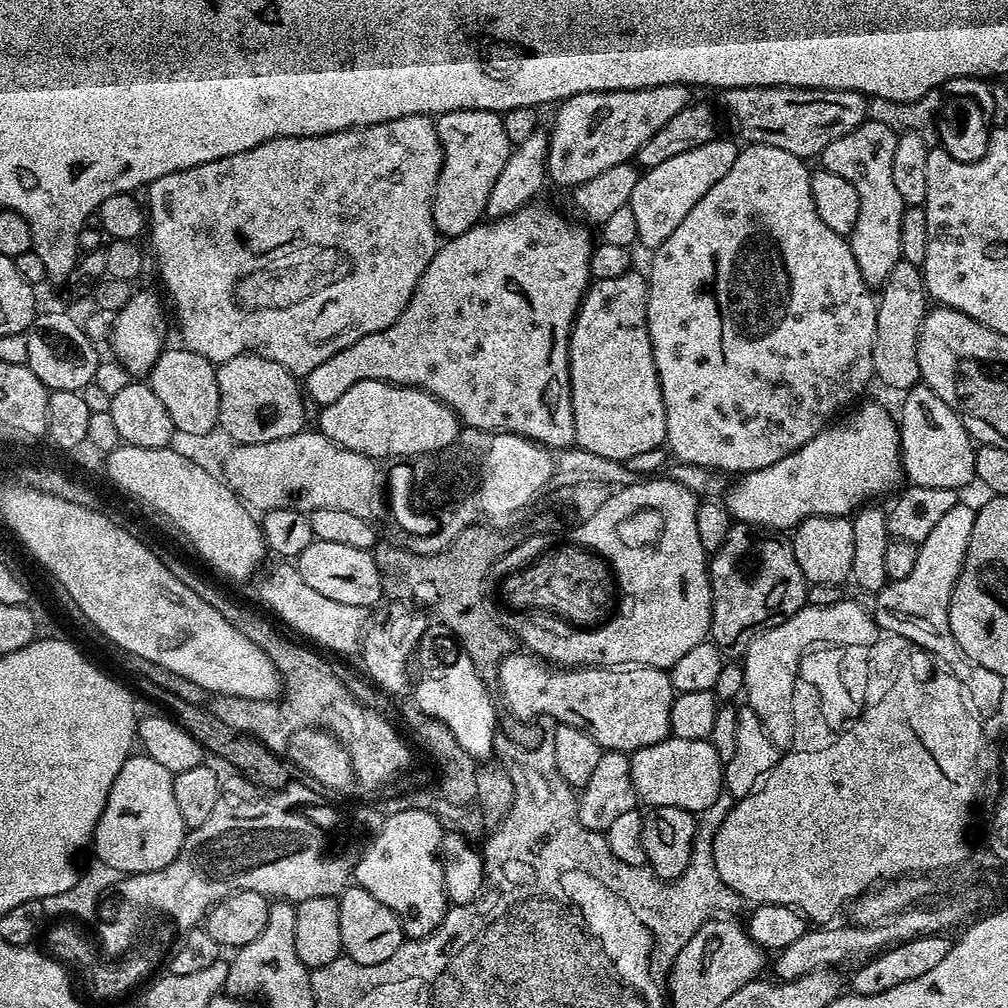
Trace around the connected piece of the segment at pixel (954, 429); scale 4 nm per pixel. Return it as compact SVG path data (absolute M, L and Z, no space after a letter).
M923 382L903 393L898 412L900 462L909 485L942 486L963 490L976 480L977 445L962 426L960 415Z

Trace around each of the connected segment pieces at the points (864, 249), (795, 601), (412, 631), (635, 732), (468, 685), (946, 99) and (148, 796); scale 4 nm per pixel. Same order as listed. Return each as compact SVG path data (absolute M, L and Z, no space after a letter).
M865 119L850 134L834 138L830 146L820 151L819 167L830 170L846 178L854 191L858 193L858 226L854 226L850 243L854 262L869 286L882 286L900 261L900 243L902 242L902 214L906 205L902 202L898 190L894 187L894 146L897 133L882 122Z
M736 522L726 534L726 542L711 553L708 562L712 587L710 639L725 654L751 645L759 632L778 626L805 607L809 583L798 566L798 558L794 558L791 543L776 536L779 535Z
M412 606L388 607L392 608L386 609L384 613L371 613L362 637L362 657L364 656L364 668L368 671L367 679L385 692L396 694L406 691L407 688L409 691L408 663L412 660L416 643L423 638L424 631L428 628L429 617Z
M530 655L517 657L504 663L504 693L509 704L516 710L515 719L532 722L541 716L549 716L557 724L569 724L594 738L601 749L609 752L637 752L642 746L654 746L668 739L670 733L670 706L672 705L672 683L667 671L650 666L625 666L622 668L578 668L557 670L545 661Z
M432 648L425 654L424 660L428 664L424 664L420 668L420 681L415 681L414 699L421 710L428 715L432 715L436 719L440 719L454 734L454 738L458 740L458 744L477 762L493 755L492 743L498 737L496 730L496 712L497 705L494 703L493 693L490 691L487 684L484 684L483 679L479 676L478 670L474 670L474 666L466 658L456 660L444 660L444 652L440 648Z
M963 76L947 80L942 86L943 92L944 97L938 100L938 115L936 116L939 147L946 149L950 158L958 162L969 164L982 158L982 154L986 154L990 129L994 124L991 87L983 79Z
M143 754L129 756L122 770L118 770L118 778L114 778L114 786L110 786L106 806L98 818L91 843L91 847L96 848L95 859L127 874L162 870L162 866L170 866L170 862L178 858L186 829L174 802L173 775L166 766L154 762L154 758Z

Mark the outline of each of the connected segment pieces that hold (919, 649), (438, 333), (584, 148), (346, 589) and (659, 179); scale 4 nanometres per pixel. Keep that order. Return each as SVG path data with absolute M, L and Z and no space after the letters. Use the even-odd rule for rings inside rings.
M885 633L877 637L874 646L868 652L868 671L871 684L869 688L861 689L858 692L864 699L869 699L871 694L874 694L875 698L871 699L862 711L866 716L868 716L868 712L872 712L872 708L883 704L888 692L892 692L892 684L932 684L932 680L952 680L952 684L956 684L956 696L960 696L960 704L969 704L964 680L960 679L960 675L955 669L943 667L940 652L936 652L935 649L928 651L926 644L902 638L901 635ZM930 666L934 667L933 670L930 669Z
M533 202L525 208L519 208L514 214L489 219L487 222L474 225L462 234L445 239L437 247L434 258L430 258L430 266L426 266L406 310L402 310L402 314L395 322L386 326L386 330L359 336L350 346L346 346L346 350L338 350L334 358L322 362L322 366L314 366L314 370L310 370L310 374L303 377L302 388L307 399L311 403L313 400L316 406L323 406L335 402L341 394L346 394L346 390L350 390L354 382L381 380L387 384L401 384L407 388L424 389L434 398L441 400L447 408L452 409L467 427L481 428L488 434L512 433L524 436L525 439L535 441L549 450L573 447L576 444L576 435L574 434L574 410L572 409L570 366L568 365L570 334L572 324L576 320L576 311L580 309L584 293L588 291L592 280L590 254L594 247L594 239L592 240L591 234L587 232L589 229L583 223L575 223L571 224L564 216L556 216L554 209L543 208L540 202Z
M671 84L642 90L579 92L555 109L556 121L548 132L548 180L575 186L610 166L627 164L678 110L690 103L689 85Z
M313 539L300 556L295 557L294 567L301 578L313 590L318 590L326 598L334 598L334 602L346 602L350 606L368 610L382 600L380 591L380 575L369 550L354 550L354 546L341 546L338 542L322 542Z
M723 138L711 140L706 142L706 146L694 146L694 150L686 150L676 155L675 158L668 159L667 162L640 172L638 186L634 186L634 194L630 194L628 203L628 207L634 210L634 219L638 226L639 247L655 250L658 246L662 246L666 238L670 238L670 234L674 234L674 230L678 230L682 218L686 218L686 214L690 214L690 210L698 206L698 201L710 191L710 186L716 185L724 177L726 170L734 166L734 158L738 158L740 148L737 141L733 140L723 140Z

